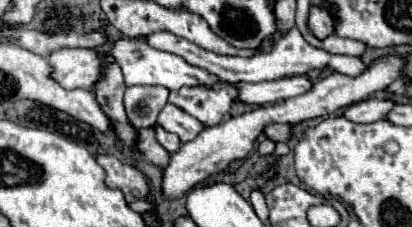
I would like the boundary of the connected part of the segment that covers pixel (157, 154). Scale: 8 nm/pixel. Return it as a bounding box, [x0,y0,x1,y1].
[136,129,168,167]

